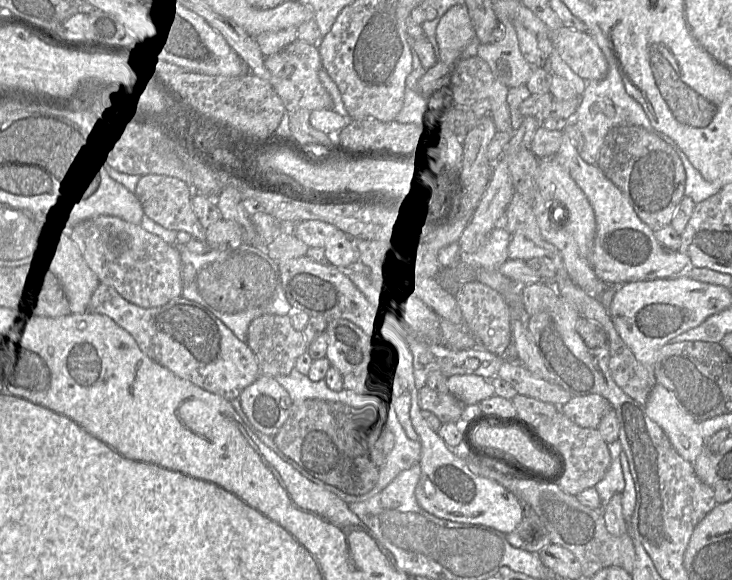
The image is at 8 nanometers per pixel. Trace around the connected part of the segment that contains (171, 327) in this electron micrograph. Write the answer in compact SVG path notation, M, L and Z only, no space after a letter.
M100 282L89 301L88 312L110 317L132 336L139 349L152 360L178 377L228 401L238 398L261 375L258 362L249 346L240 341L206 307L183 297L174 298L162 306L143 308L125 300L112 286Z

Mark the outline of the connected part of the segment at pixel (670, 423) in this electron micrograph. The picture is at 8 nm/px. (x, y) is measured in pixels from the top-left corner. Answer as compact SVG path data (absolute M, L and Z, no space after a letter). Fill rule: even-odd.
M660 383L654 385L645 407L648 416L663 429L677 453L693 464L706 447L706 439L699 422L689 415L673 393ZM682 435L690 439L688 447L682 445Z

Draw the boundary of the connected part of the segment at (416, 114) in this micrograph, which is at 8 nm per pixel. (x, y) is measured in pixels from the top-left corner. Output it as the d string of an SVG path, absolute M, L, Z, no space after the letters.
M413 52L412 68L405 80L403 105L393 121L412 124L422 130L428 128L429 106L417 92L417 83L425 73Z

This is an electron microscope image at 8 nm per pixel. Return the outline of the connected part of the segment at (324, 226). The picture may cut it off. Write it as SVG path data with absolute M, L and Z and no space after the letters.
M301 221L291 233L308 248L321 248L329 265L339 269L351 267L358 260L353 241L334 226L321 221Z

